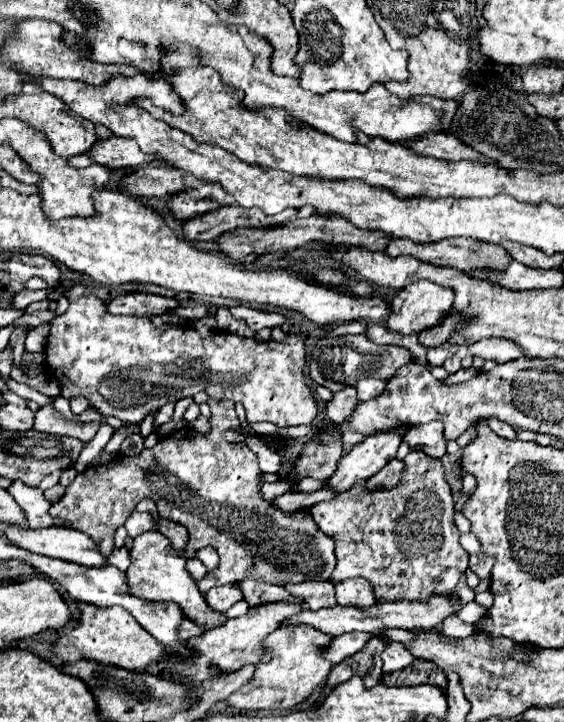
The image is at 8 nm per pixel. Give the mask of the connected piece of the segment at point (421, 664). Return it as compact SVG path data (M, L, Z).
M417 658L415 664L395 672L395 674L385 674L383 684L393 684L393 686L417 686L417 684L433 684L433 686L443 686L447 688L447 676L437 664L429 660Z

